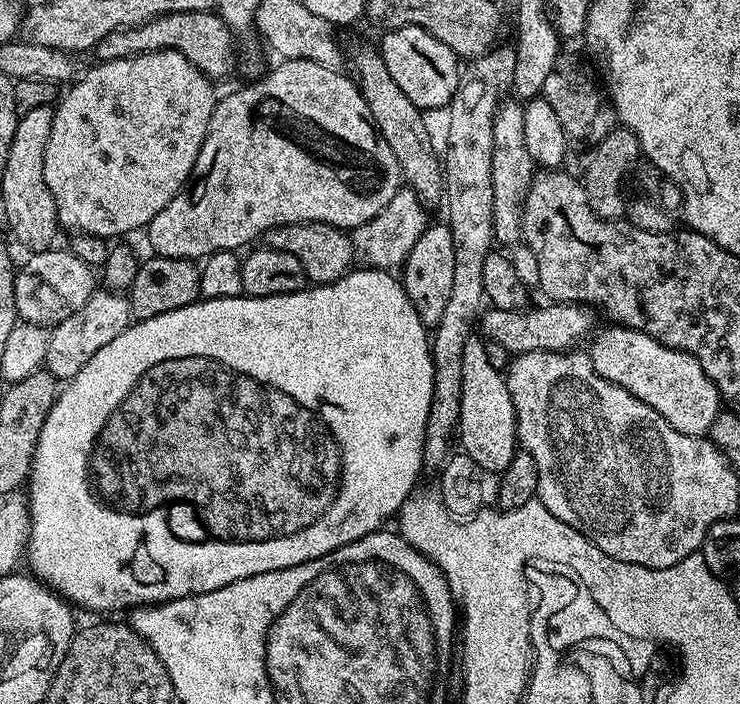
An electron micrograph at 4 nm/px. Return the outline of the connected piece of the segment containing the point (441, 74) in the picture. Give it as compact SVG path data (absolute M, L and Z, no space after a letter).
M418 26L393 28L385 31L378 41L380 56L386 62L386 70L390 70L390 78L398 82L398 90L414 102L421 110L428 108L447 109L452 96L459 85L462 71L461 61L452 53L450 46L438 42L434 34L422 30Z

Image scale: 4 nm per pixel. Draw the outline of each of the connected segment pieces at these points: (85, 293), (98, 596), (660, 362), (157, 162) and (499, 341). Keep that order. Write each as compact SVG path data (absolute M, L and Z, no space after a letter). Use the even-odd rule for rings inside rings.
M71 250L56 252L34 252L27 258L24 269L15 273L14 302L16 315L23 323L55 326L61 324L74 310L82 310L98 288L98 278L94 276L95 269L78 258Z
M357 267L349 270L345 276L338 278L333 284L317 284L277 296L235 296L234 298L218 298L205 300L203 298L190 306L182 306L178 310L170 310L166 314L158 314L158 318L150 318L133 322L127 330L118 334L114 342L102 346L78 374L67 381L59 389L50 414L46 414L46 422L40 431L36 449L32 455L32 470L26 481L26 503L30 527L26 541L26 564L30 567L31 575L42 584L48 585L53 592L63 596L69 604L77 609L89 608L92 612L116 612L119 608L131 610L141 606L165 604L168 600L177 600L183 596L197 596L203 592L213 592L222 586L230 586L242 578L250 578L254 574L266 574L270 570L282 570L290 566L298 566L302 562L310 562L314 558L329 556L334 550L346 546L355 540L361 540L366 534L381 531L388 519L395 517L400 507L408 501L417 487L416 479L424 468L424 435L426 434L426 418L430 418L430 402L434 398L434 362L432 361L432 346L430 332L418 318L418 310L404 293L404 285L396 280L391 271L379 268Z
M608 326L605 332L599 332L595 333L590 347L592 365L599 376L646 402L674 430L691 436L707 433L722 410L720 391L713 380L706 378L702 366L689 352L679 352L633 328Z
M174 50L138 54L117 60L101 60L93 65L93 68L84 77L81 75L71 85L73 88L65 96L63 93L59 97L58 103L55 105L54 122L50 126L50 142L46 142L46 162L44 163L46 186L50 190L50 194L54 194L56 215L61 229L73 228L73 233L84 233L101 238L109 238L108 236L124 238L127 237L124 236L127 232L132 232L135 228L143 229L147 226L173 198L185 191L188 179L192 177L198 154L202 150L202 142L208 133L210 118L216 108L218 92L212 89L213 81L205 72L198 70L198 66L194 66L194 62L190 62L190 58L186 58L186 54Z
M545 303L545 308L502 310L489 307L479 317L478 328L485 341L505 348L508 354L522 352L566 352L577 347L579 340L587 341L593 335L591 307L583 304ZM588 336L588 337L587 337ZM493 340L493 341L492 341Z

